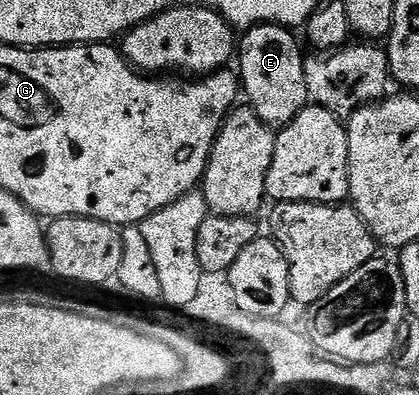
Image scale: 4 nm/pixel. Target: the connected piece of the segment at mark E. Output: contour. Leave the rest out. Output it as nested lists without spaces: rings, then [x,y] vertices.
[[[255,24],[247,29],[238,40],[238,80],[242,85],[242,96],[248,99],[247,107],[256,113],[256,117],[273,130],[285,128],[296,115],[307,108],[310,101],[306,90],[304,73],[305,53],[300,53],[300,44],[296,41],[297,33],[281,24]]]

